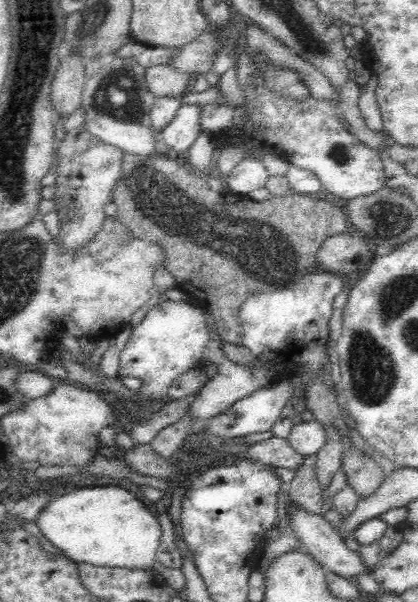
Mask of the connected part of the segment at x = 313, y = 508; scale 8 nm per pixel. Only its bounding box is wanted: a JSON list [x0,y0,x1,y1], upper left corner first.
[286,455,328,515]

